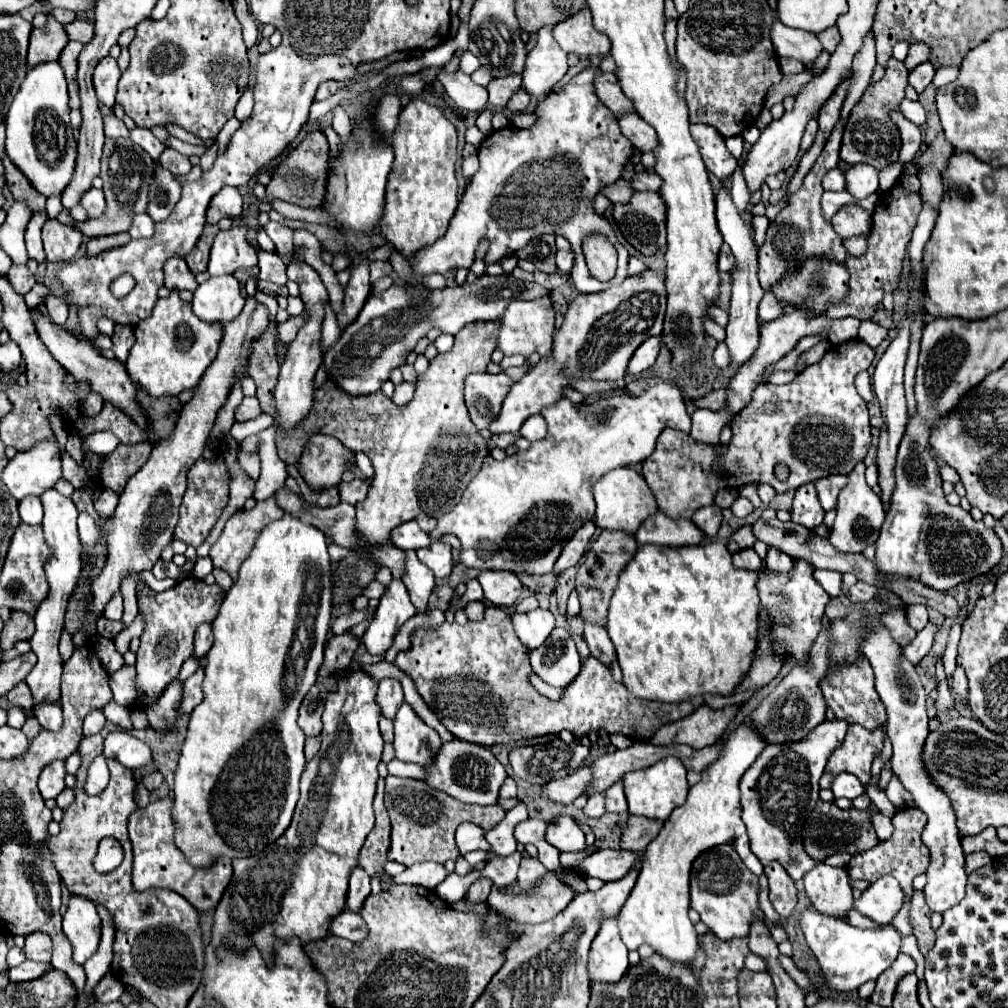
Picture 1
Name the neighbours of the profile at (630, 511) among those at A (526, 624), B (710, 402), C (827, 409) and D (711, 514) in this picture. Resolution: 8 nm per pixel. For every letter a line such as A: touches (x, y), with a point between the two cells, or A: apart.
A: apart
B: apart
C: touches (650, 489)
D: apart

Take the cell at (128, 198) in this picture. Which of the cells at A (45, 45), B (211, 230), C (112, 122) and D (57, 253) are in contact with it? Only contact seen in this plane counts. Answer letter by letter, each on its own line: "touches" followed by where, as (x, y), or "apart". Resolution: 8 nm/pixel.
A: apart
B: apart
C: touches (117, 138)
D: touches (78, 229)

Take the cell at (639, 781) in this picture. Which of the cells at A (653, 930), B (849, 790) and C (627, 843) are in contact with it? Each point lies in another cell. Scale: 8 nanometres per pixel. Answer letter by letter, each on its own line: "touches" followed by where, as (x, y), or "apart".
A: touches (679, 806)
B: apart
C: touches (646, 817)

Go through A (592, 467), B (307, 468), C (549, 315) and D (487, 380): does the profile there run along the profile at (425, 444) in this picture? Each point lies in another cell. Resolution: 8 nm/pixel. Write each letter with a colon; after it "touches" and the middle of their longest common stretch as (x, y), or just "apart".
A: touches (464, 489)
B: touches (324, 434)
C: touches (497, 333)
D: touches (469, 417)

